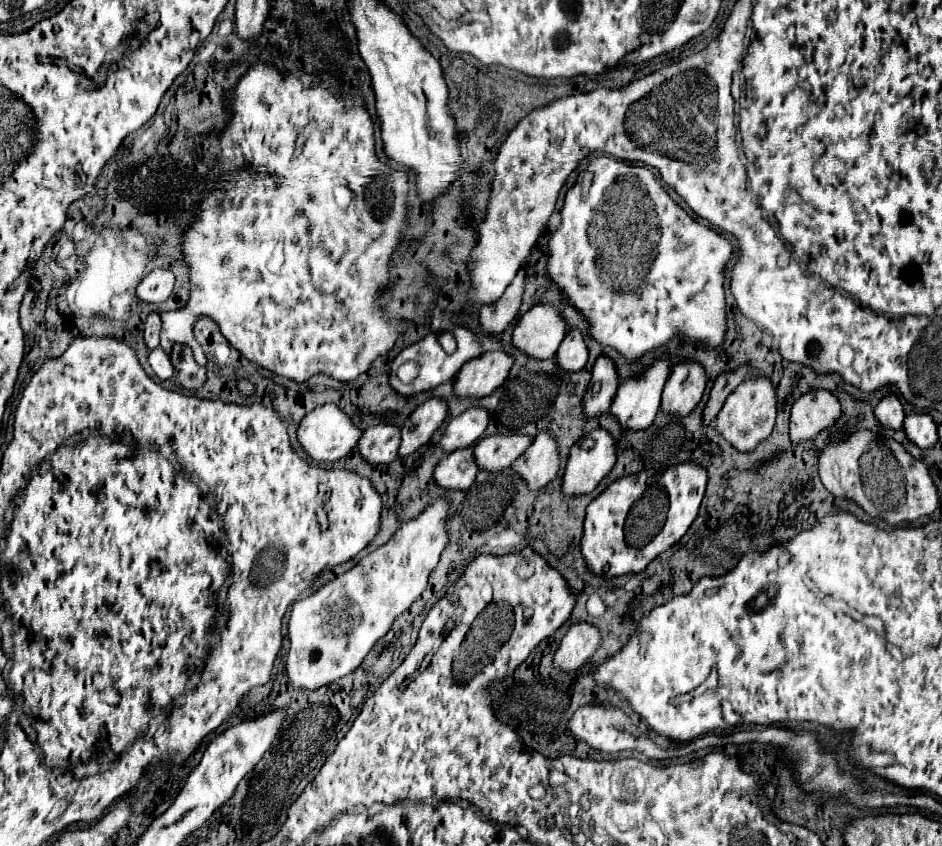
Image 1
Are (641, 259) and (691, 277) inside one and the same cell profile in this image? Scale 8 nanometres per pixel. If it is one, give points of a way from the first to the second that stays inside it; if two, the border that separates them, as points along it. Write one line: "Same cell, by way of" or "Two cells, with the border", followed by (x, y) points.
Same cell, by way of (646, 280), (672, 271)

